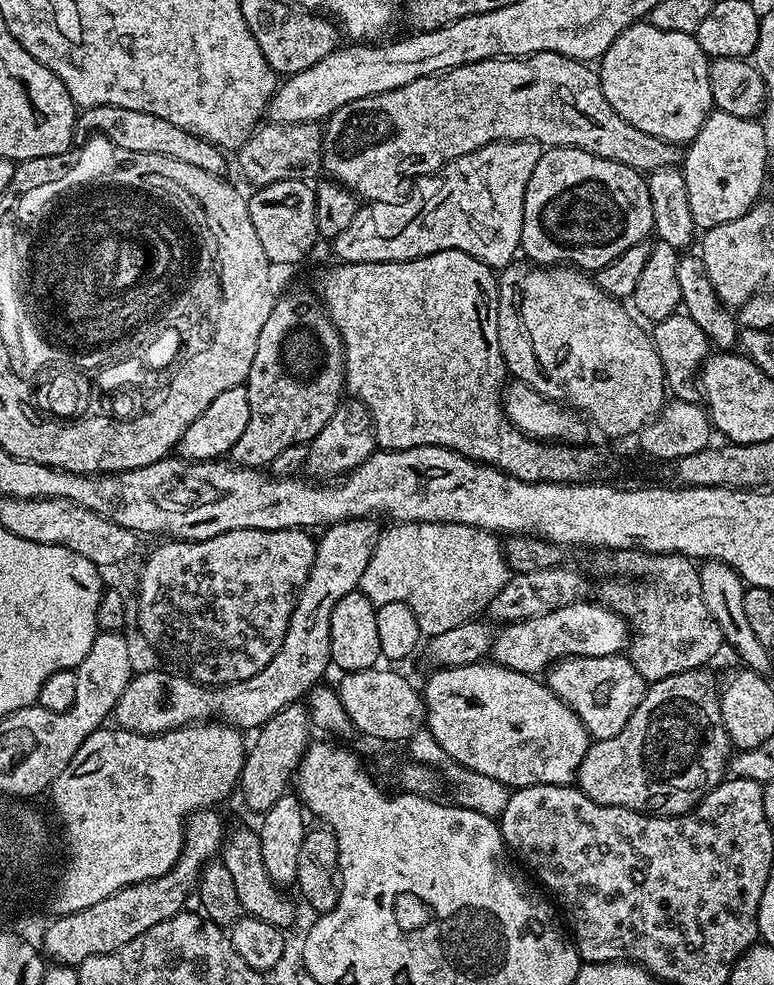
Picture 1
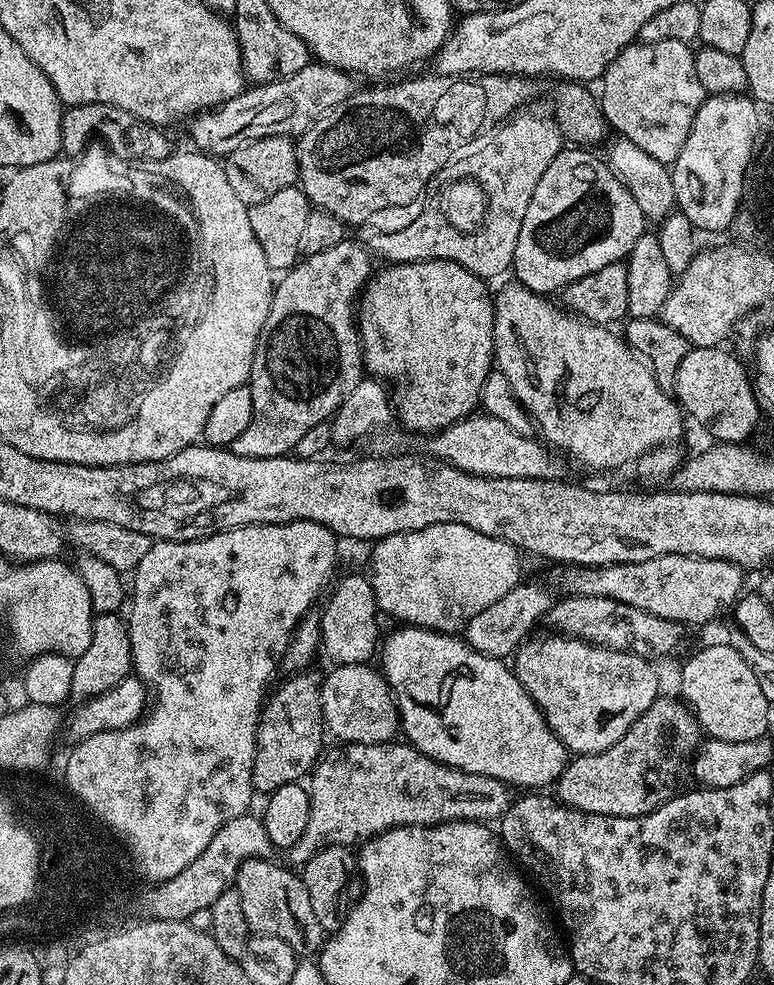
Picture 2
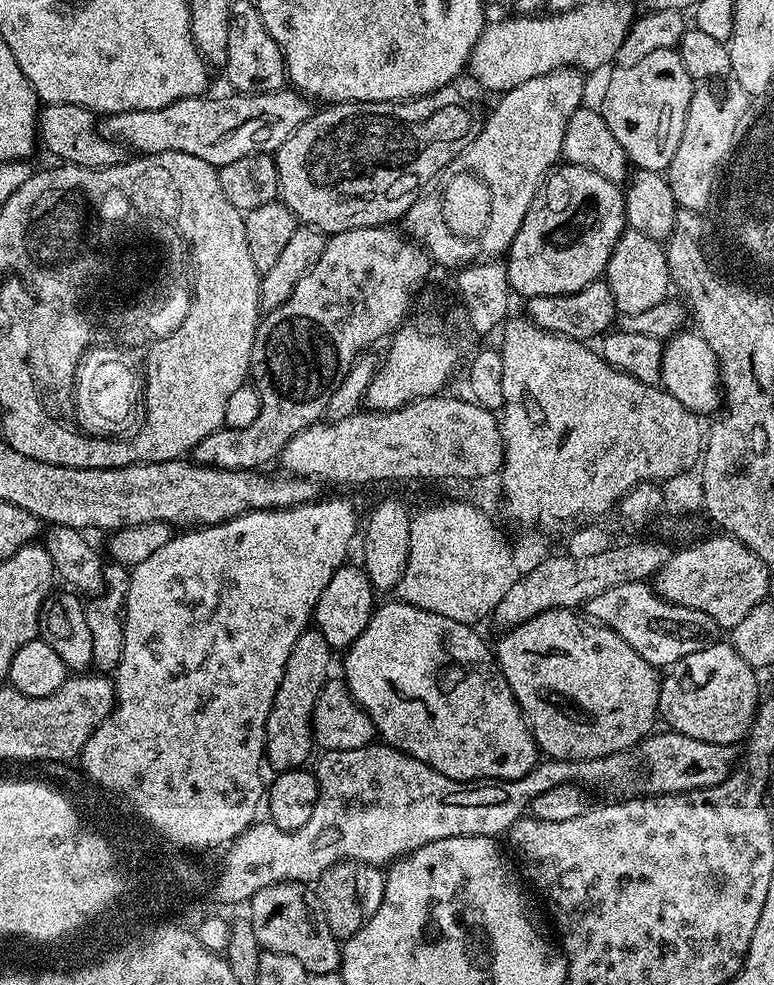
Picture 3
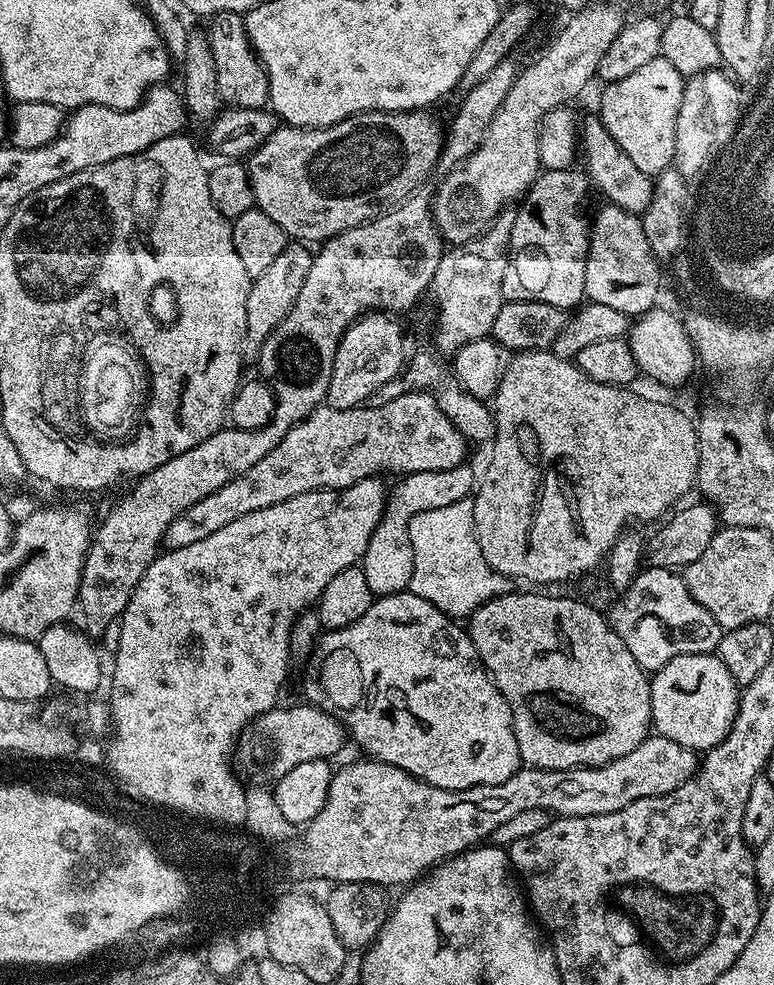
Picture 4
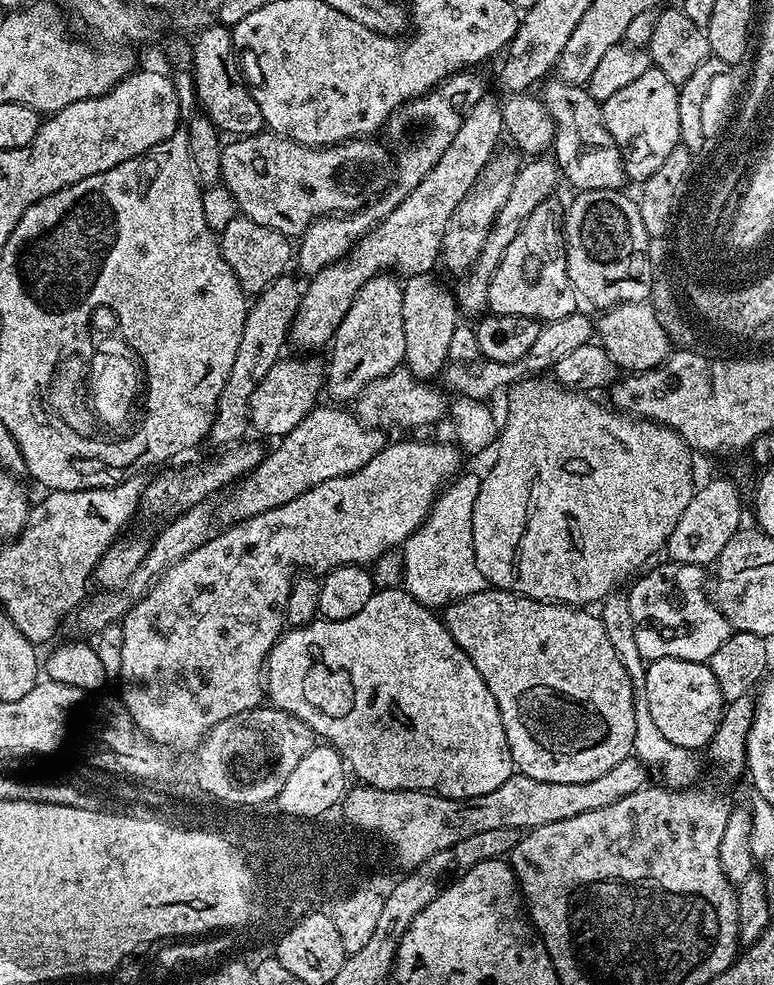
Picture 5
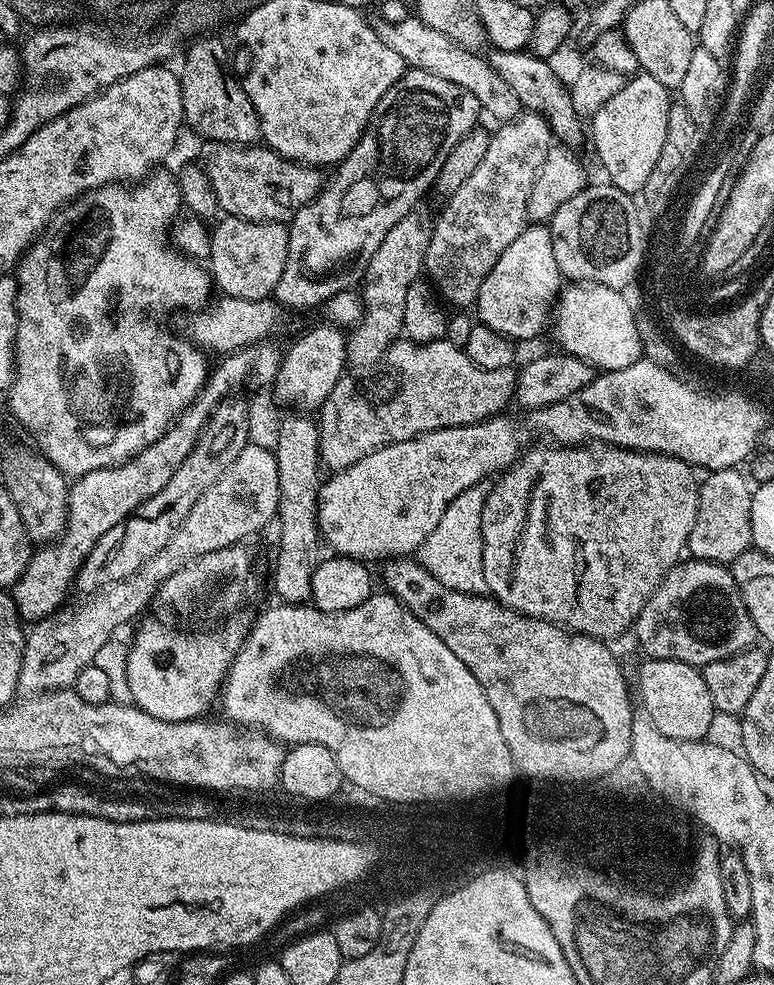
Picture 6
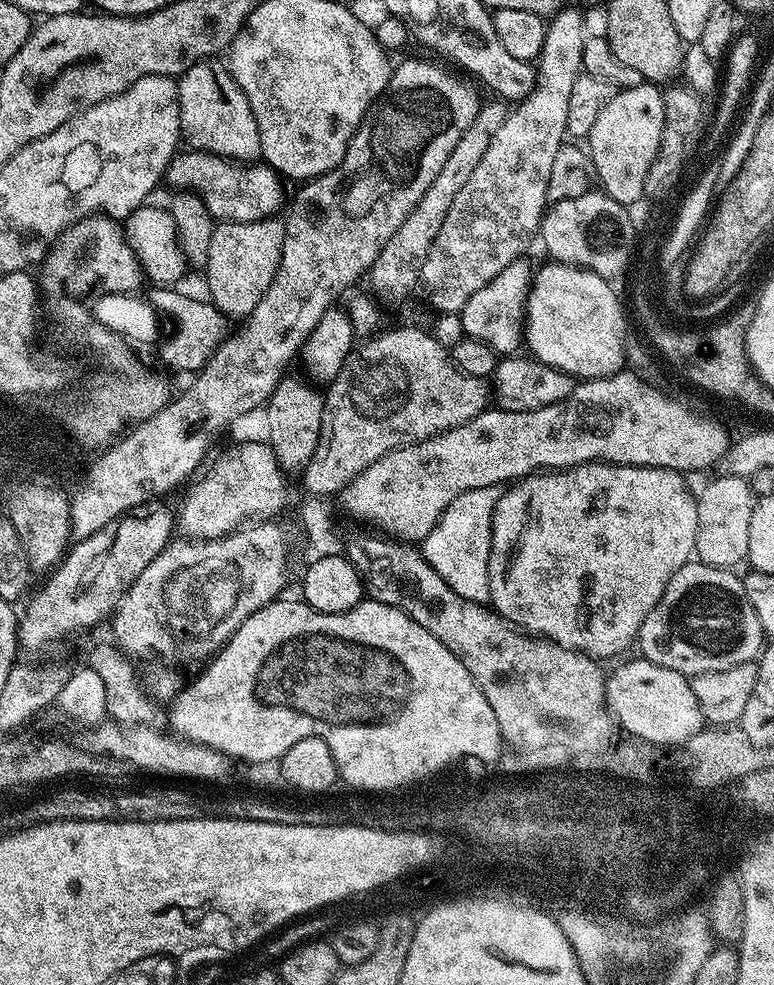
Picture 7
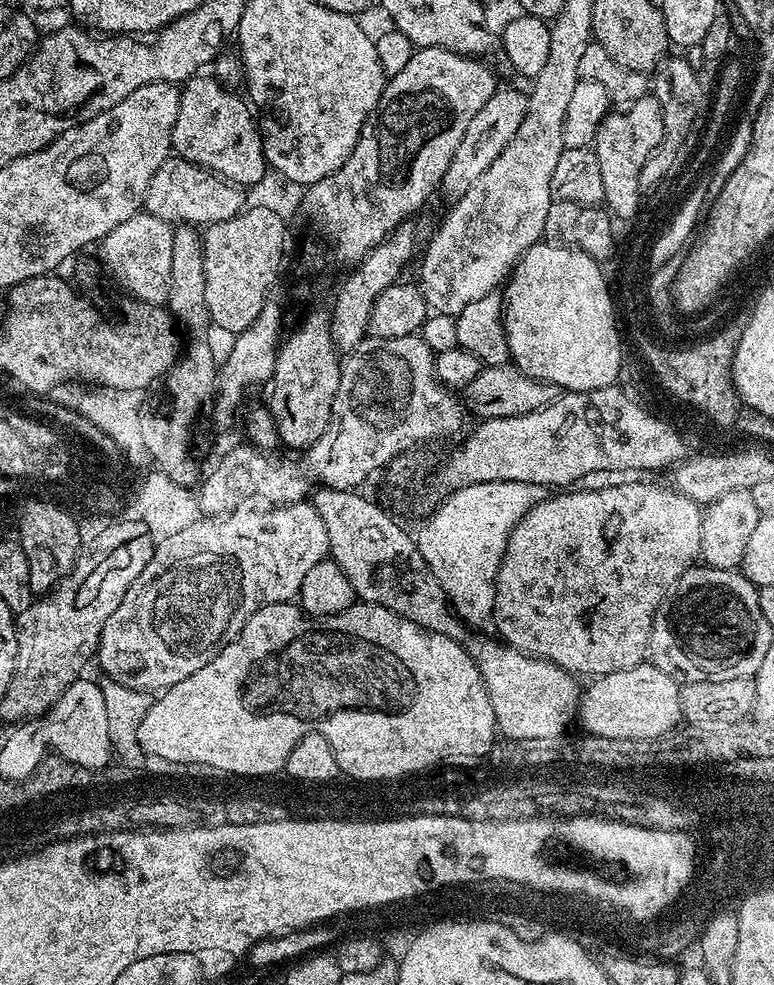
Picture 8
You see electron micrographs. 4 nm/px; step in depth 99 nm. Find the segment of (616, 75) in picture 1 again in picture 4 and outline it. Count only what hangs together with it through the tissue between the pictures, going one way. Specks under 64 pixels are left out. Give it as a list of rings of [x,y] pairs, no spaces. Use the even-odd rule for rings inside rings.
[[[657,58],[646,62],[626,78],[613,84],[605,83],[600,96],[598,115],[601,124],[610,130],[610,138],[626,150],[626,158],[638,166],[647,176],[655,177],[673,163],[676,154],[676,127],[678,106],[682,106],[682,94],[686,77],[670,62]]]

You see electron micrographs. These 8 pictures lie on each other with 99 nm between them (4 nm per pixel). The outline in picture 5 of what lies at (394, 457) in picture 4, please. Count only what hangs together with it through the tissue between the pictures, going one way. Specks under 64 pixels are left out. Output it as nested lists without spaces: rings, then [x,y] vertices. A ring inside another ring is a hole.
[[[323,406],[313,408],[309,416],[304,418],[302,422],[298,422],[298,426],[294,426],[294,430],[290,430],[290,434],[286,434],[277,443],[280,445],[273,452],[269,451],[265,455],[260,465],[252,469],[240,483],[237,483],[227,493],[229,496],[220,504],[221,525],[231,526],[240,524],[244,520],[254,518],[266,510],[274,510],[278,506],[298,498],[306,490],[310,490],[330,478],[354,474],[354,470],[362,470],[362,466],[366,466],[366,462],[370,462],[370,458],[374,458],[383,450],[386,443],[383,431],[367,428],[351,411],[343,412],[340,409],[343,407],[332,407],[336,408],[323,408]]]

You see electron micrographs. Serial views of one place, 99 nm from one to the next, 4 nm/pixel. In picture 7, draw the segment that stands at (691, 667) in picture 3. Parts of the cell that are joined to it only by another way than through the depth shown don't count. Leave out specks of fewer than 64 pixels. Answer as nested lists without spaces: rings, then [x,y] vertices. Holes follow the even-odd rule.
[[[643,658],[635,659],[625,659],[623,661],[625,664],[621,668],[616,668],[610,672],[604,686],[606,707],[614,717],[615,723],[619,727],[621,724],[629,732],[627,734],[629,737],[655,746],[676,746],[690,739],[705,723],[702,710],[698,706],[698,700],[694,698],[691,679],[674,670],[666,670],[666,666],[658,666]]]

